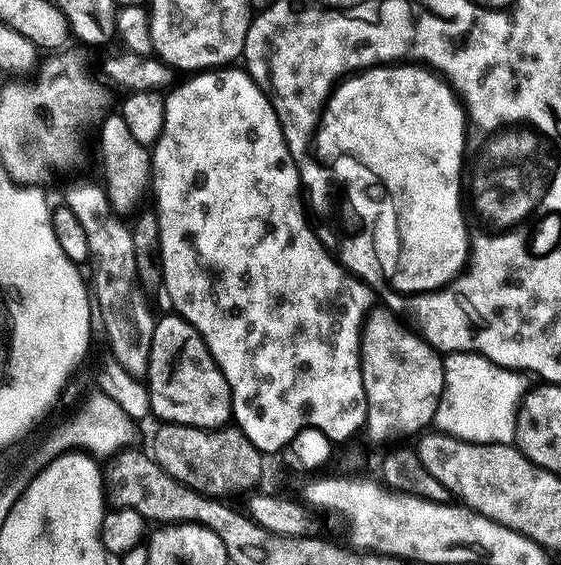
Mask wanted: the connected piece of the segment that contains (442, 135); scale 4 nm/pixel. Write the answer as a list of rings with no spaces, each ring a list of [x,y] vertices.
[[[404,64],[401,67],[375,67],[373,69],[362,70],[354,73],[352,76],[346,77],[344,80],[337,83],[333,93],[329,95],[329,101],[325,104],[329,108],[329,113],[325,115],[325,125],[321,126],[321,154],[337,154],[337,150],[349,150],[349,153],[357,154],[357,157],[364,159],[369,166],[375,167],[377,174],[381,174],[381,178],[385,178],[385,182],[389,182],[389,190],[393,190],[393,198],[397,198],[397,206],[401,206],[401,233],[399,233],[399,235],[401,238],[405,238],[407,245],[405,245],[405,258],[403,259],[403,263],[393,271],[393,274],[397,278],[397,286],[400,286],[402,290],[415,290],[419,294],[425,294],[427,292],[427,288],[430,286],[439,290],[448,286],[449,283],[456,280],[456,278],[461,277],[471,258],[471,226],[468,226],[468,224],[465,223],[465,210],[461,207],[461,190],[463,194],[463,171],[467,166],[467,158],[465,162],[465,120],[467,122],[467,110],[457,91],[453,89],[453,87],[444,77],[442,77],[441,74],[434,72],[432,69],[426,68],[421,64]]]

